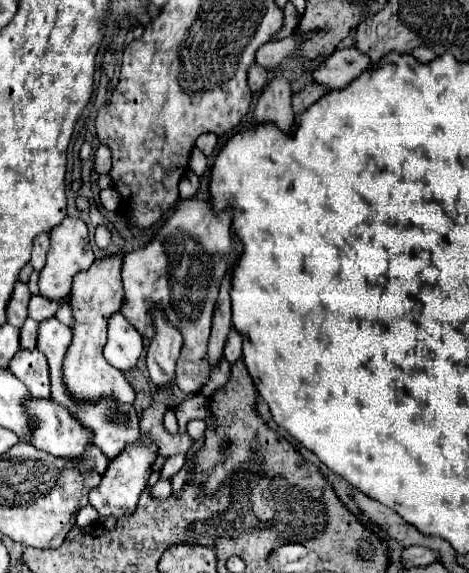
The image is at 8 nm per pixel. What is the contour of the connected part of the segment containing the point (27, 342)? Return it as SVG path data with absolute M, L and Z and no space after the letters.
M25 320L23 328L21 328L21 348L25 350L33 350L37 344L37 330L39 330L39 322L35 320Z

